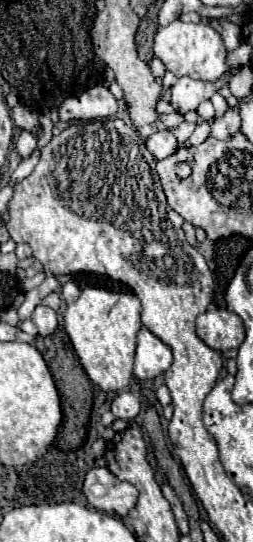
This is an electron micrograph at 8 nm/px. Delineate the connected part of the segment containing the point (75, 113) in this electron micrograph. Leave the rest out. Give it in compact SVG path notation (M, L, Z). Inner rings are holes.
M97 84L77 96L69 96L59 106L59 118L69 120L93 120L93 118L113 118L117 114L117 100L107 86Z

